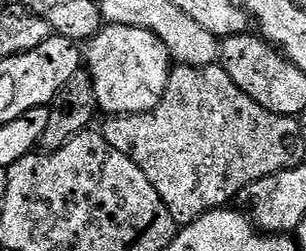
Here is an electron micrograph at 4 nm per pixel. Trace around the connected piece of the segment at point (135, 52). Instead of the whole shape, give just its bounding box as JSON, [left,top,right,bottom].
[86,25,174,117]

